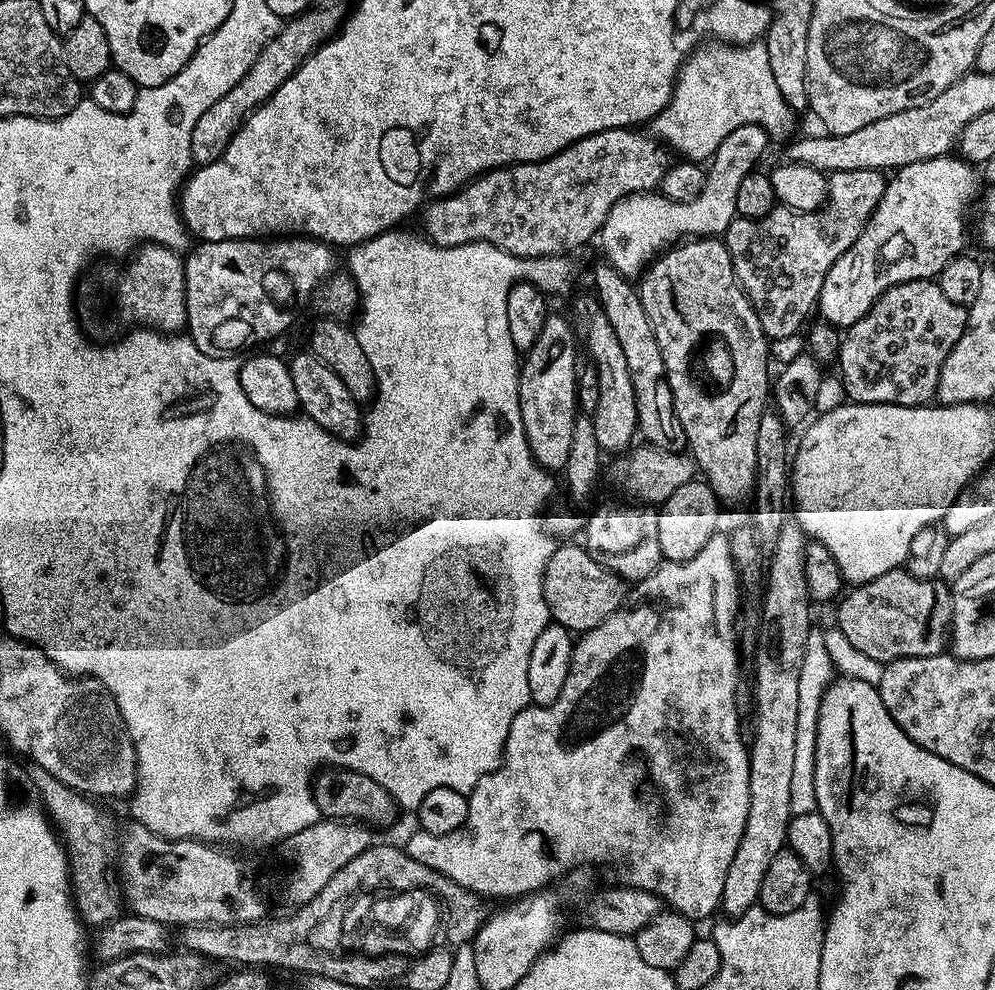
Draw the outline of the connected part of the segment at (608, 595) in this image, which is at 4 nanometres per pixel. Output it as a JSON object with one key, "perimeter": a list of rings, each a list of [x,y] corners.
{"perimeter":[[[576,542],[561,543],[553,552],[544,571],[544,597],[548,615],[555,623],[573,634],[583,634],[623,608],[630,588],[621,576],[606,570],[606,566],[598,566],[583,546],[572,543]]]}

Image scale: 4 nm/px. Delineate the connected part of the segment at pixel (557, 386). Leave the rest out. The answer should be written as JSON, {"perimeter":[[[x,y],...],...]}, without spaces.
{"perimeter":[[[550,314],[546,318],[546,326],[542,326],[542,334],[538,334],[538,342],[534,342],[534,346],[530,346],[528,352],[523,353],[522,363],[520,366],[520,409],[522,410],[522,426],[524,427],[524,433],[526,434],[526,442],[530,446],[532,451],[532,457],[541,464],[543,468],[549,470],[563,470],[566,466],[566,458],[570,458],[570,442],[574,438],[574,426],[576,425],[576,417],[578,415],[577,403],[576,403],[576,382],[578,365],[576,366],[576,348],[578,352],[578,344],[576,344],[572,338],[572,332],[574,336],[574,328],[567,324],[562,317],[556,316],[556,314]]]}

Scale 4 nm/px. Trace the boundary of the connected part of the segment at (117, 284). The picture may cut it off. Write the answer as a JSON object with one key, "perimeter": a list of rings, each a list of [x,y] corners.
{"perimeter":[[[148,242],[137,247],[131,259],[124,263],[128,262],[121,268],[116,262],[97,263],[83,273],[76,290],[74,307],[84,335],[93,342],[112,342],[133,325],[154,328],[165,334],[183,333],[188,315],[181,253],[177,249]]]}

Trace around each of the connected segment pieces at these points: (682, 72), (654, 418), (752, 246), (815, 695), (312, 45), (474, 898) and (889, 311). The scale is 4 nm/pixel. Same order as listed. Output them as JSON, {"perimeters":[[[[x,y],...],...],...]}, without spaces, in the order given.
{"perimeters":[[[[706,42],[680,65],[670,102],[651,121],[650,128],[661,144],[671,149],[675,155],[676,152],[680,155],[677,157],[688,162],[707,162],[711,160],[718,146],[722,146],[722,138],[726,138],[730,130],[738,130],[738,126],[757,124],[768,132],[773,141],[787,141],[793,135],[791,132],[796,128],[796,120],[797,113],[782,98],[782,90],[778,90],[778,85],[774,83],[774,74],[770,71],[770,58],[766,55],[764,43]]],[[[600,262],[593,270],[592,284],[596,287],[594,295],[600,301],[600,309],[606,314],[606,319],[622,346],[630,370],[630,382],[634,382],[636,427],[639,435],[645,436],[648,439],[645,441],[653,448],[665,448],[667,452],[684,452],[684,431],[674,410],[666,366],[662,362],[662,350],[658,350],[658,340],[654,338],[650,318],[646,318],[646,310],[642,310],[637,285],[631,279],[618,274],[618,270],[614,270],[614,266],[606,262]]],[[[842,170],[828,176],[828,194],[823,204],[814,212],[795,212],[793,208],[777,206],[760,220],[751,220],[745,216],[737,216],[722,234],[726,250],[730,254],[730,262],[734,266],[736,280],[741,290],[748,295],[748,300],[758,314],[758,322],[762,326],[769,341],[784,340],[796,331],[805,327],[808,315],[817,307],[819,291],[823,279],[834,262],[849,250],[864,232],[868,219],[876,212],[884,193],[886,176],[883,171],[874,170]]],[[[813,626],[806,638],[805,654],[802,659],[802,670],[799,671],[798,683],[798,724],[794,745],[794,770],[790,781],[790,806],[792,815],[810,814],[816,811],[814,794],[814,746],[816,745],[816,727],[818,710],[824,697],[824,691],[834,679],[834,669],[830,652],[826,650],[824,632]]],[[[309,7],[307,12],[301,12],[299,16],[291,17],[281,27],[280,33],[277,34],[267,46],[260,51],[254,66],[246,70],[246,74],[236,83],[234,90],[226,90],[198,122],[194,122],[194,134],[190,134],[190,150],[192,151],[193,165],[199,166],[209,164],[220,159],[224,155],[226,146],[230,142],[232,135],[238,131],[244,119],[259,108],[260,105],[271,98],[274,90],[286,82],[298,70],[307,56],[311,54],[321,44],[325,43],[341,27],[342,12],[336,8],[316,8]]],[[[373,843],[372,847],[367,848],[362,854],[358,854],[358,858],[354,858],[350,862],[346,862],[346,866],[342,866],[342,870],[338,870],[338,874],[342,874],[342,884],[340,888],[332,888],[334,878],[330,878],[330,882],[326,882],[326,886],[322,886],[320,891],[324,895],[324,915],[329,916],[324,921],[324,927],[331,929],[333,921],[333,912],[337,907],[337,900],[342,897],[355,896],[355,890],[361,886],[382,887],[383,883],[393,884],[394,882],[410,882],[412,887],[419,890],[427,890],[435,894],[439,905],[442,907],[442,932],[447,941],[445,943],[450,946],[459,946],[474,940],[477,931],[483,926],[490,912],[486,910],[485,899],[473,892],[466,890],[464,887],[458,886],[456,882],[451,882],[450,878],[446,878],[442,874],[438,874],[434,870],[430,870],[430,866],[422,866],[422,862],[418,862],[414,858],[408,856],[407,851],[395,848],[392,844]]],[[[911,280],[910,282],[902,282],[894,285],[893,288],[886,290],[881,296],[870,306],[869,312],[858,322],[854,322],[843,333],[840,341],[840,350],[838,353],[838,375],[844,381],[844,395],[853,404],[897,404],[898,406],[910,406],[915,408],[925,403],[924,396],[929,398],[935,397],[936,387],[938,386],[938,374],[942,370],[942,362],[946,358],[946,354],[950,354],[950,350],[954,350],[954,346],[958,342],[958,338],[962,338],[962,330],[968,321],[968,310],[965,305],[950,302],[950,298],[946,298],[946,294],[942,294],[939,283],[932,280]]]]}

